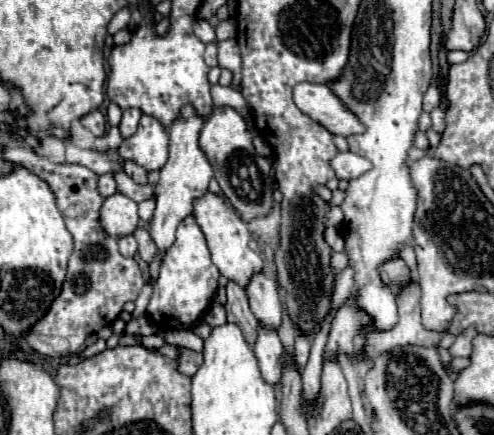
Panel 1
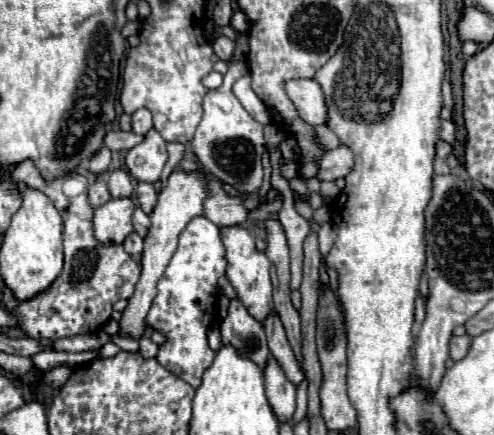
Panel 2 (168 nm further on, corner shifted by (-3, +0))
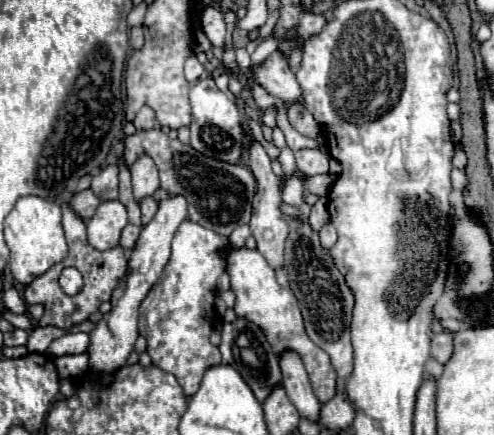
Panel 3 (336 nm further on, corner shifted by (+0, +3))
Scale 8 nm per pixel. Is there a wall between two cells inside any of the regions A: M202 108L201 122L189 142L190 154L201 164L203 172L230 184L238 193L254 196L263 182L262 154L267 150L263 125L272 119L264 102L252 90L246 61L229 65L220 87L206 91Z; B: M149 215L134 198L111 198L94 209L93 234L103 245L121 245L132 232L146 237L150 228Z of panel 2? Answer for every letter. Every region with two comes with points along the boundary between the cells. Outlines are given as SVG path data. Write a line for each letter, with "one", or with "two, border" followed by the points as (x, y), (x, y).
A: two, border (248, 72), (243, 74), (232, 85), (232, 93), (239, 103), (262, 125)
B: two, border (136, 204), (130, 219), (131, 226), (135, 231)

